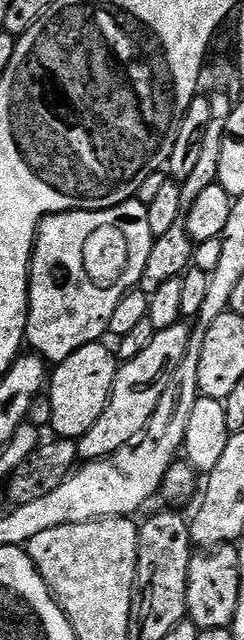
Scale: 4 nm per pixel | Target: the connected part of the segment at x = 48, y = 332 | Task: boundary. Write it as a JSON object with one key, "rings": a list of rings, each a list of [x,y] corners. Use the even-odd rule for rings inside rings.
{"rings":[[[139,198],[126,200],[121,206],[96,212],[58,212],[39,223],[35,249],[31,251],[25,344],[48,365],[65,362],[65,358],[81,350],[81,346],[102,341],[103,335],[108,335],[117,302],[121,302],[125,293],[132,291],[142,278],[153,237],[149,230],[148,205],[141,201]]]}

